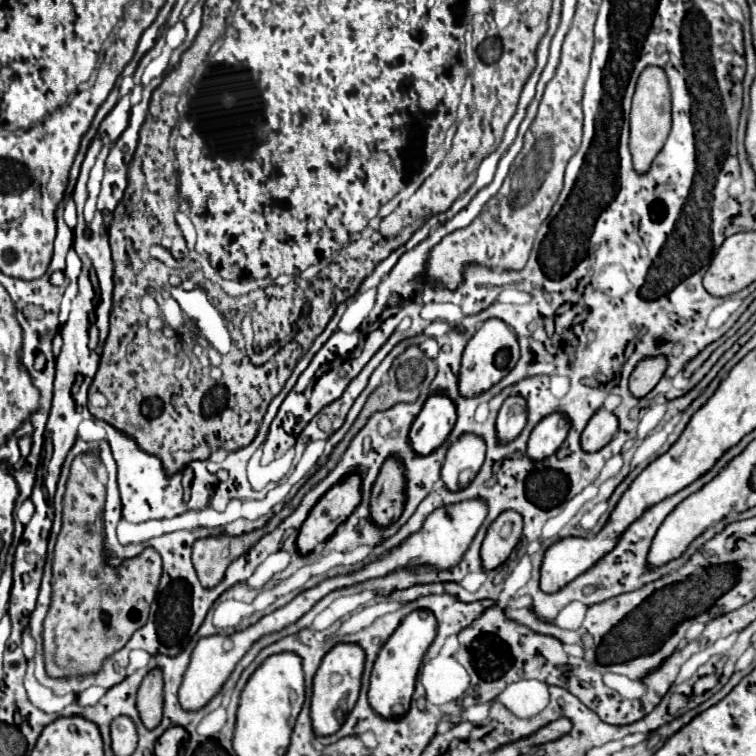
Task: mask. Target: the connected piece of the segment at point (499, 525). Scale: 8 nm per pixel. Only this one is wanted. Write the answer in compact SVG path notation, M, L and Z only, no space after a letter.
M516 511L500 513L488 527L486 539L482 543L482 563L484 569L496 569L502 565L514 547L522 539L522 515Z

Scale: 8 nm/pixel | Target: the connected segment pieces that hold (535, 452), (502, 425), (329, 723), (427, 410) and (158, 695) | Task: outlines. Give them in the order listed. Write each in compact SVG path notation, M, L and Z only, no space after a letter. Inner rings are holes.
M562 413L546 415L530 433L528 439L528 455L532 459L544 459L558 451L558 447L564 443L566 435L570 431L570 421Z
M512 395L508 397L500 411L498 411L498 421L496 421L496 429L498 429L498 437L502 443L512 441L520 435L520 431L526 425L526 417L528 417L528 409L526 409L526 399L522 395Z
M338 643L324 655L324 659L314 675L312 709L310 709L312 725L318 735L332 735L340 729L346 715L356 705L356 699L360 693L362 671L364 671L364 651L356 643Z
M432 393L410 429L410 443L418 455L428 455L444 443L456 423L456 405L444 393Z
M156 667L144 677L138 689L138 713L148 729L154 729L162 719L162 701L164 701L162 689L164 689L162 671Z

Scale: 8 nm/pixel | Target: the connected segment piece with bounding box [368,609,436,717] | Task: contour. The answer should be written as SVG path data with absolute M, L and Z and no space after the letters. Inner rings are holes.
M428 609L412 611L402 619L398 629L388 637L388 641L382 645L378 659L374 661L372 667L372 677L370 677L370 691L368 699L372 709L382 715L382 717L392 717L392 707L396 703L404 705L406 709L410 707L410 697L414 693L414 683L418 669L422 665L422 657L430 643L436 637L436 617Z

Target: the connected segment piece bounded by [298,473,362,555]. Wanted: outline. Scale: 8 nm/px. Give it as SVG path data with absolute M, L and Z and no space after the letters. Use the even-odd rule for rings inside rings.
M356 473L346 475L340 483L328 489L312 507L308 519L302 523L298 535L298 551L306 555L318 543L326 541L336 531L336 527L344 523L348 515L356 509L360 497L362 497L362 479Z

